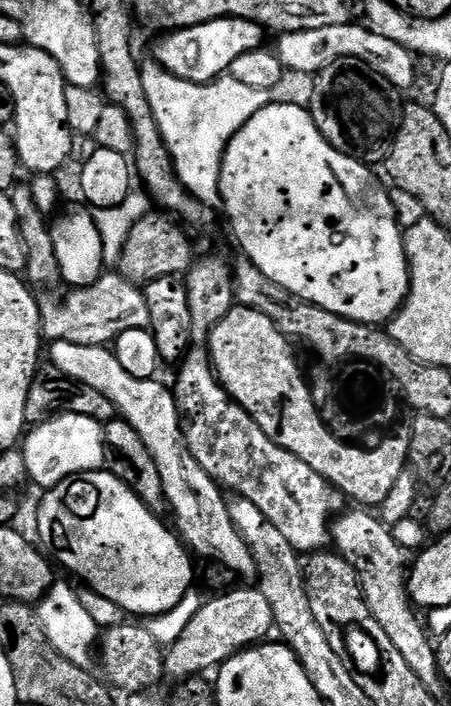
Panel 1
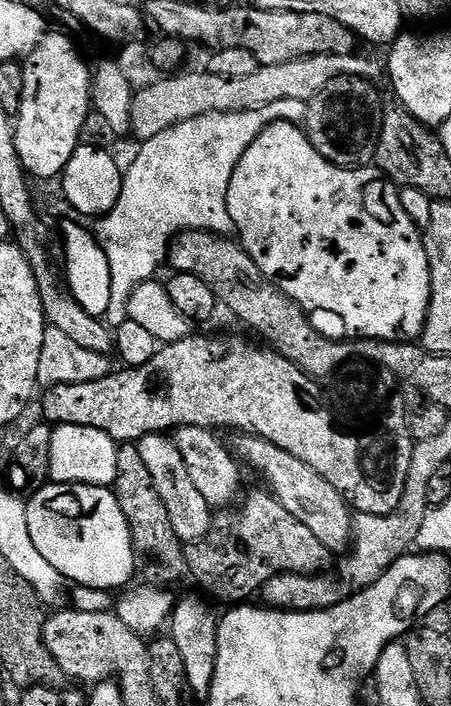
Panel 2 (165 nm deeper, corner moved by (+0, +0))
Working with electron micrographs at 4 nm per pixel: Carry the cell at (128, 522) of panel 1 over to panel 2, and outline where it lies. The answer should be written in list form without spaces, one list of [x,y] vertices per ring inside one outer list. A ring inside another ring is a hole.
[[[50,482],[42,490],[31,493],[27,505],[26,522],[30,538],[34,546],[38,546],[38,554],[42,554],[42,558],[46,558],[46,562],[50,562],[50,566],[54,566],[54,570],[58,570],[65,581],[72,583],[73,580],[73,585],[82,588],[117,590],[123,584],[130,583],[132,575],[138,572],[138,557],[136,547],[132,544],[130,526],[111,487]]]

